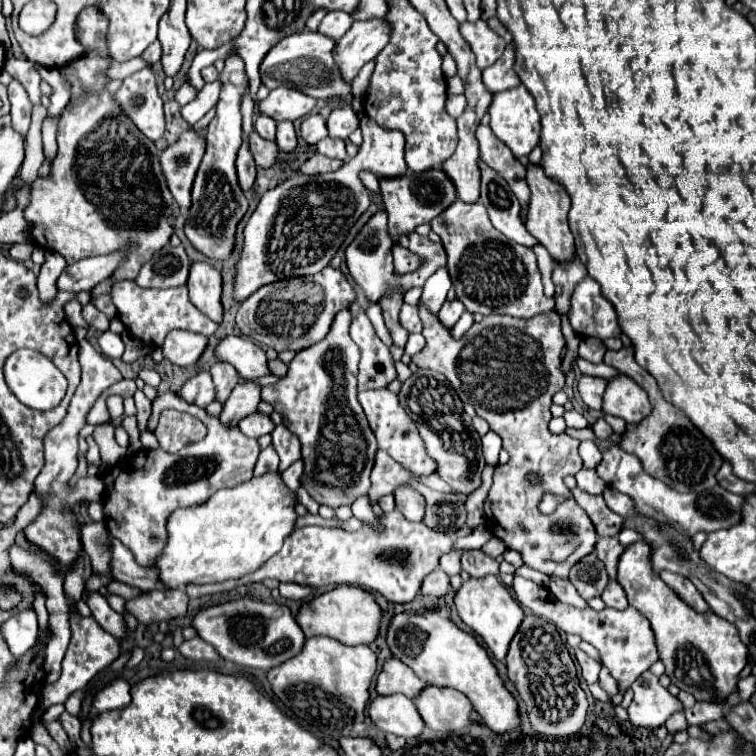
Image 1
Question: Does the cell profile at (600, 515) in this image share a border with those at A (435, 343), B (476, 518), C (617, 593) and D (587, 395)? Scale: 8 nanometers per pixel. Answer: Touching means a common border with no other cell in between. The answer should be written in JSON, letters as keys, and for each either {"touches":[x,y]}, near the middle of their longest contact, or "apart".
{"A":{"touches":[584,511]},"B":"apart","C":"apart","D":"apart"}

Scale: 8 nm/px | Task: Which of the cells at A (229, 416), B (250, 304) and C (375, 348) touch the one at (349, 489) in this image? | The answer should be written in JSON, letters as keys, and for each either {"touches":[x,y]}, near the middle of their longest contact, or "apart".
{"A":{"touches":[259,394]},"B":{"touches":[326,334]},"C":{"touches":[359,353]}}

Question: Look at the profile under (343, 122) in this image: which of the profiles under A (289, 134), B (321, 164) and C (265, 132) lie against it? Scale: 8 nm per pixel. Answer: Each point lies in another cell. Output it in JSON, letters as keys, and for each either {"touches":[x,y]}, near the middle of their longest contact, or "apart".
{"A":"apart","B":"apart","C":"apart"}

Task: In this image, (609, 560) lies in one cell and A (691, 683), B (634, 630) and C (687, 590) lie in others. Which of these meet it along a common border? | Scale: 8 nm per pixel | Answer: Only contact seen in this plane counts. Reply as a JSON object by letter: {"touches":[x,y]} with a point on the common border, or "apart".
{"A":{"touches":[617,561]},"B":"apart","C":"apart"}

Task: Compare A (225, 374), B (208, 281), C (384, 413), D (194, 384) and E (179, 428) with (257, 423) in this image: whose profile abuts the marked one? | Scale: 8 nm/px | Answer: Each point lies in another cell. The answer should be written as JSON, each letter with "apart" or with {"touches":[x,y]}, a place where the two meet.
{"A":"apart","B":"apart","C":"apart","D":"apart","E":"apart"}

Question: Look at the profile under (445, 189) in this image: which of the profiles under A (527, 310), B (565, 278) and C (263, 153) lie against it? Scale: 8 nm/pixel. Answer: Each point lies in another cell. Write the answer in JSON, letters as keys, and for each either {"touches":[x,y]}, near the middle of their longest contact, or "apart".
{"A":{"touches":[442,210]},"B":"apart","C":"apart"}

